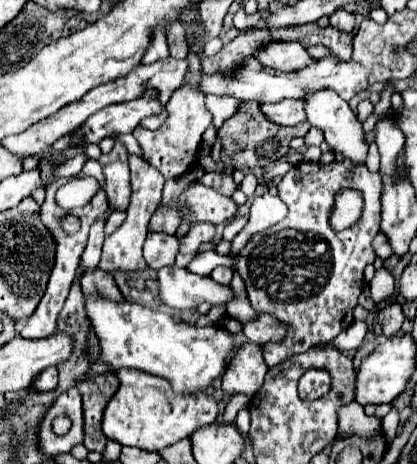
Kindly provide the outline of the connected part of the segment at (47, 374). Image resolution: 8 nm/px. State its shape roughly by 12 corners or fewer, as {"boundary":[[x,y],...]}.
{"boundary":[[57,367],[41,371],[35,379],[37,391],[57,387]]}

